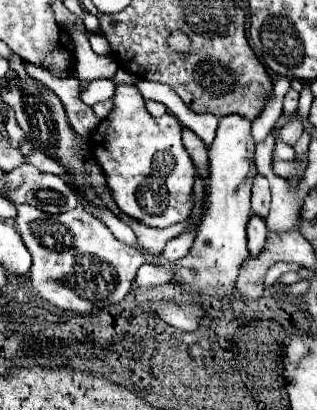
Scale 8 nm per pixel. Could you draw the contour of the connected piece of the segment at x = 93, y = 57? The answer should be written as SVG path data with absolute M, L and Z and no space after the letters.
M80 16L74 18L72 26L66 28L66 32L74 40L74 56L78 62L74 68L76 78L80 78L84 82L92 82L96 78L112 78L116 74L118 66L114 64L114 60L102 58L102 56L94 54L94 50L90 48L88 34L86 34L86 28L84 28L84 22Z

